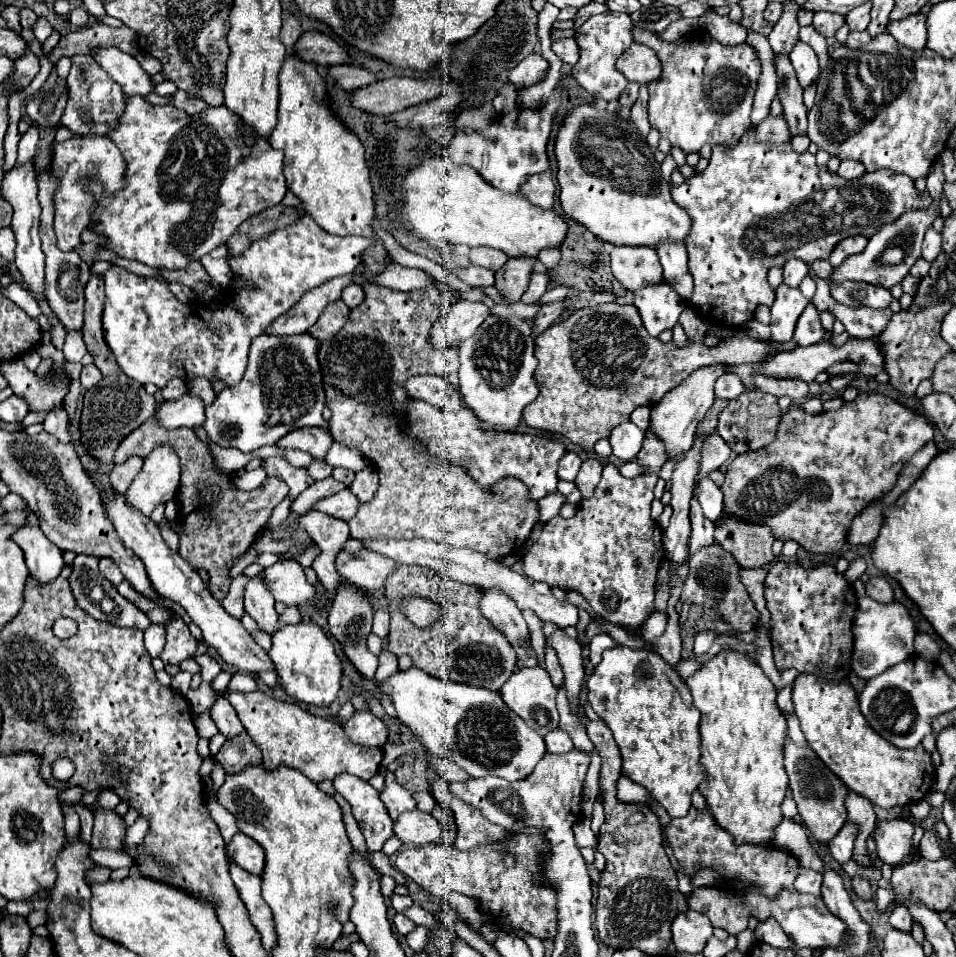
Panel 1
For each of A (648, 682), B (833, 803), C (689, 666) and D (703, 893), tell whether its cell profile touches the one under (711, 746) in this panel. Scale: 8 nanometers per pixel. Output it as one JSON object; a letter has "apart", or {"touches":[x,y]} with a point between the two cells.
{"A":{"touches":[698,731]},"B":{"touches":[783,763]},"C":{"touches":[693,673]},"D":{"touches":[731,833]}}

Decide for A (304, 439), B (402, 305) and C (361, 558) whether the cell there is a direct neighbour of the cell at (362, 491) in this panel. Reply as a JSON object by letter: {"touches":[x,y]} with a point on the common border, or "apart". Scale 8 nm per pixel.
{"A":"apart","B":{"touches":[378,484]},"C":"apart"}

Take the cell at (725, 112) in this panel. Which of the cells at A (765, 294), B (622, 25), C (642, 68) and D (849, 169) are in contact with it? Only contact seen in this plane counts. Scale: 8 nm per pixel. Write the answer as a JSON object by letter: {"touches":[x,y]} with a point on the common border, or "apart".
{"A":{"touches":[734,144]},"B":{"touches":[633,34]},"C":{"touches":[657,58]},"D":"apart"}

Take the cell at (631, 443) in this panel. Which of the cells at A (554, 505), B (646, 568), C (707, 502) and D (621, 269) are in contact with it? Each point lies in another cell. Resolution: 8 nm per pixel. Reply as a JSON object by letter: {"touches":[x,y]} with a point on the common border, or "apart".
{"A":"apart","B":{"touches":[641,445]},"C":"apart","D":"apart"}

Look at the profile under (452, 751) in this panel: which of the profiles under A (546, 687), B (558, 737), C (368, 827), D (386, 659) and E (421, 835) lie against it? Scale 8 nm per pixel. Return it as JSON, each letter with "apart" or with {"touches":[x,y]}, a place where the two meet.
{"A":{"touches":[519,716]},"B":{"touches":[545,744]},"C":"apart","D":{"touches":[388,676]},"E":"apart"}

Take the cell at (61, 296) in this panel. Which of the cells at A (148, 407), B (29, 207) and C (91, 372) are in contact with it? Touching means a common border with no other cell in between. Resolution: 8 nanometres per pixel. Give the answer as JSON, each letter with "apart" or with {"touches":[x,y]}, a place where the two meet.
{"A":{"touches":[84,302]},"B":{"touches":[39,233]},"C":"apart"}

